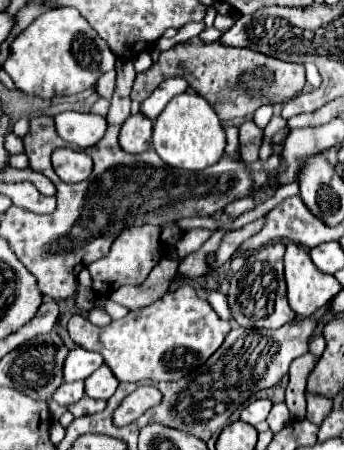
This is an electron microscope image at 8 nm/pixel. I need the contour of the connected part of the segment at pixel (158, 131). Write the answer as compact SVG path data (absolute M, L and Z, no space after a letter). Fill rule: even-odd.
M184 92L172 98L172 102L154 120L152 146L168 166L184 170L204 170L222 158L226 148L226 134L222 122L206 102L206 98L202 98L200 94Z

